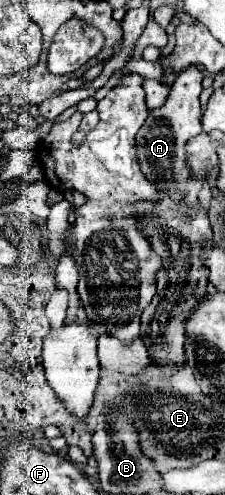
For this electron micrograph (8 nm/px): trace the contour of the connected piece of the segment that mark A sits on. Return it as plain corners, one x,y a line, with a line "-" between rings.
192,65
184,71
180,71
172,89
170,89
166,103
160,109
150,111
146,123
142,125
142,129
136,135
138,163
142,167
142,173
146,175
146,179
150,179
156,185
156,189
160,193
166,193
166,195
182,193
186,181
192,179
190,167
186,163
188,153
184,147
186,147
188,139
202,133
202,125
200,125
202,85
200,83
202,83
202,71
198,67

